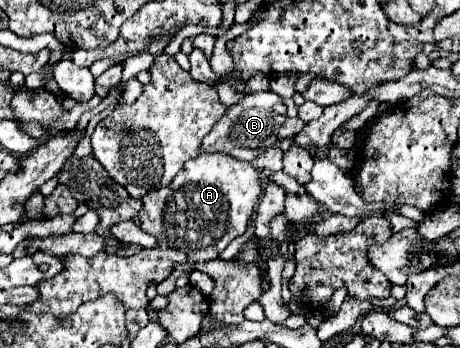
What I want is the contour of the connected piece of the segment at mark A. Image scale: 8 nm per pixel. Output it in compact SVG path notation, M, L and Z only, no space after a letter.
M199 153L197 159L187 161L181 173L165 187L147 193L143 209L139 211L141 229L159 239L157 249L141 249L131 257L115 257L99 253L95 257L67 255L65 269L49 281L41 281L37 289L41 297L27 307L29 313L53 313L67 317L79 305L97 299L99 295L115 293L127 309L145 307L149 303L145 291L149 281L163 281L173 263L199 263L217 259L217 255L239 235L245 233L249 219L261 197L261 179L253 163L237 161L227 153Z

